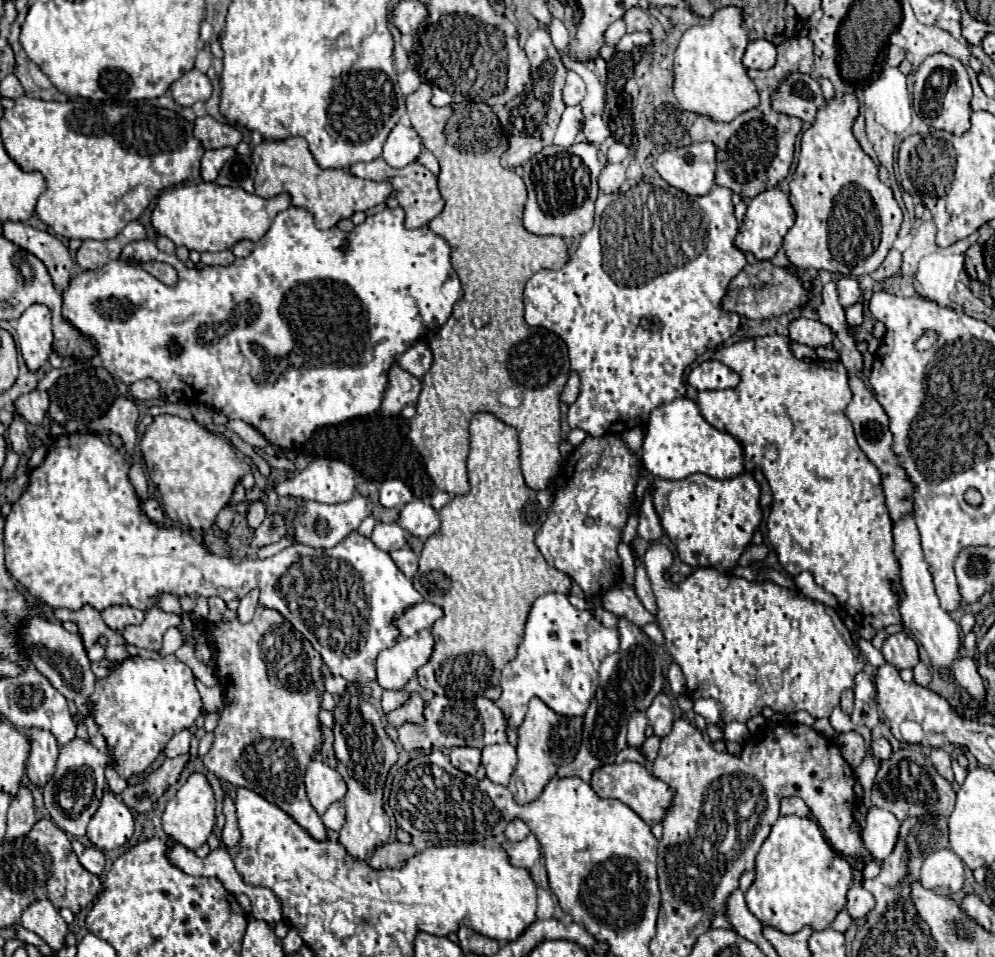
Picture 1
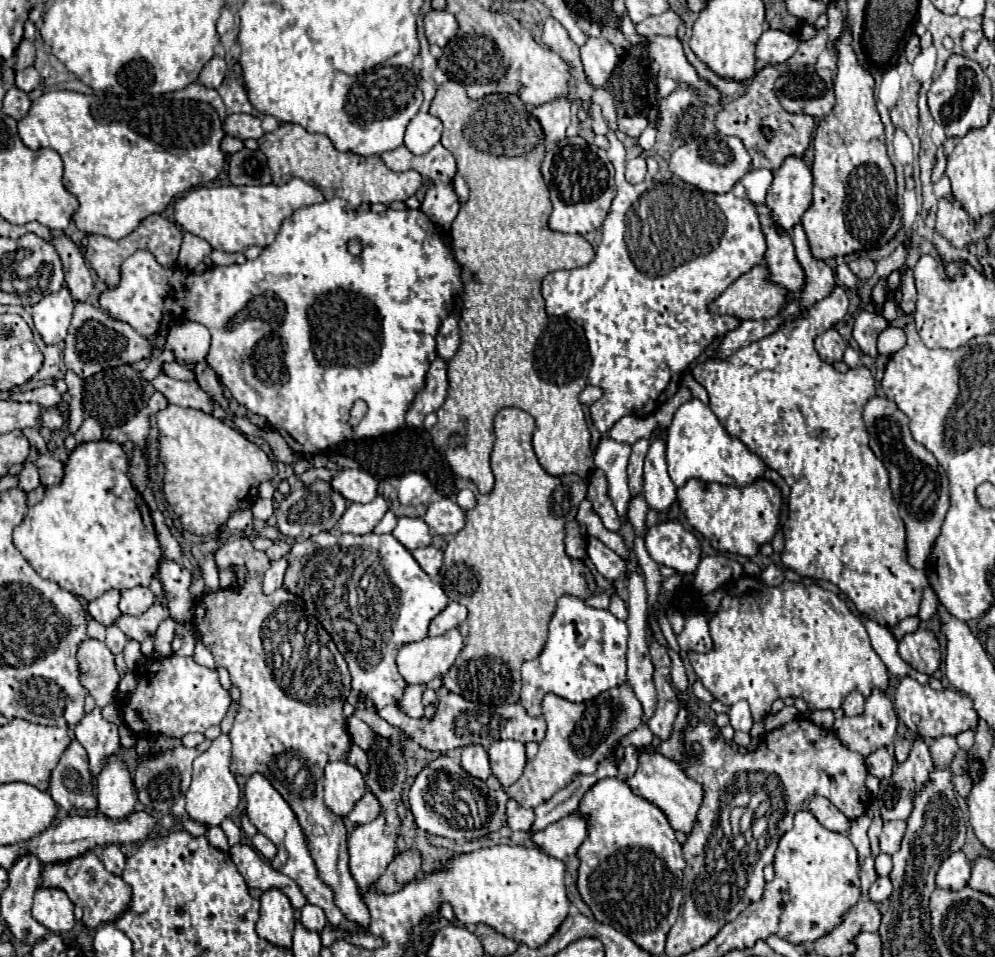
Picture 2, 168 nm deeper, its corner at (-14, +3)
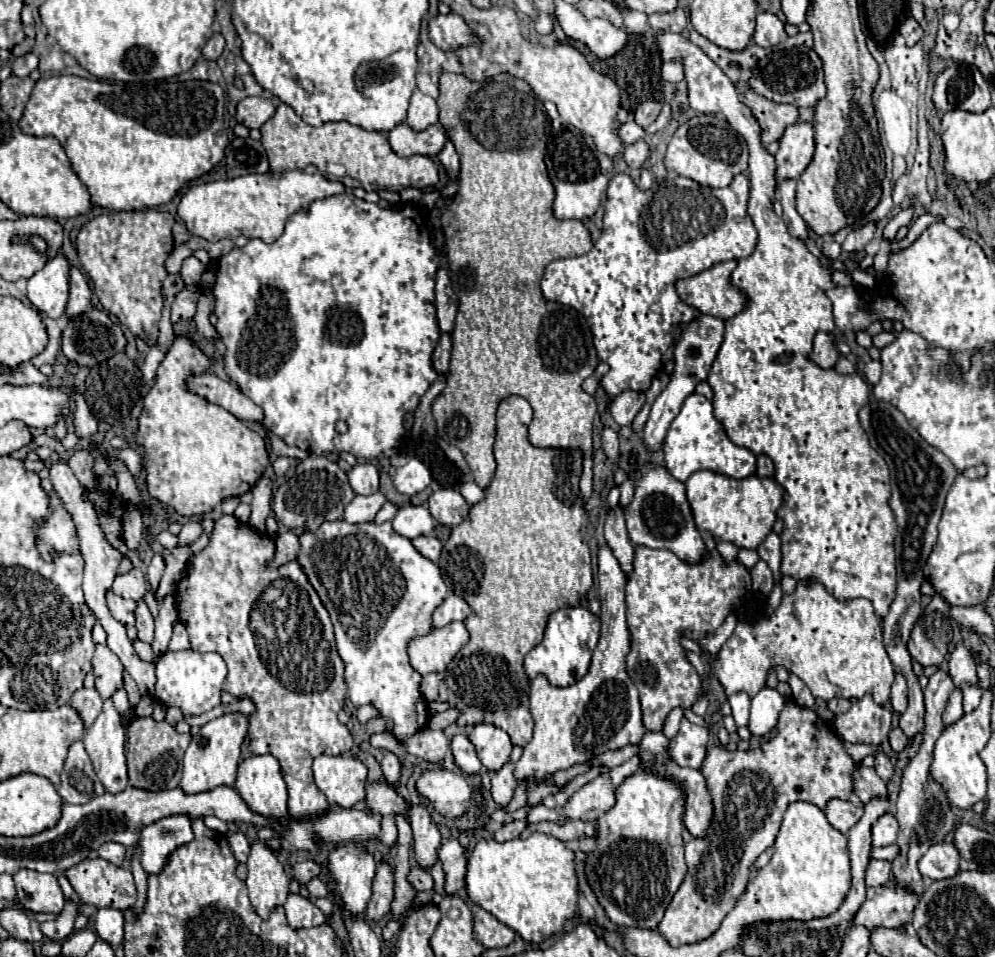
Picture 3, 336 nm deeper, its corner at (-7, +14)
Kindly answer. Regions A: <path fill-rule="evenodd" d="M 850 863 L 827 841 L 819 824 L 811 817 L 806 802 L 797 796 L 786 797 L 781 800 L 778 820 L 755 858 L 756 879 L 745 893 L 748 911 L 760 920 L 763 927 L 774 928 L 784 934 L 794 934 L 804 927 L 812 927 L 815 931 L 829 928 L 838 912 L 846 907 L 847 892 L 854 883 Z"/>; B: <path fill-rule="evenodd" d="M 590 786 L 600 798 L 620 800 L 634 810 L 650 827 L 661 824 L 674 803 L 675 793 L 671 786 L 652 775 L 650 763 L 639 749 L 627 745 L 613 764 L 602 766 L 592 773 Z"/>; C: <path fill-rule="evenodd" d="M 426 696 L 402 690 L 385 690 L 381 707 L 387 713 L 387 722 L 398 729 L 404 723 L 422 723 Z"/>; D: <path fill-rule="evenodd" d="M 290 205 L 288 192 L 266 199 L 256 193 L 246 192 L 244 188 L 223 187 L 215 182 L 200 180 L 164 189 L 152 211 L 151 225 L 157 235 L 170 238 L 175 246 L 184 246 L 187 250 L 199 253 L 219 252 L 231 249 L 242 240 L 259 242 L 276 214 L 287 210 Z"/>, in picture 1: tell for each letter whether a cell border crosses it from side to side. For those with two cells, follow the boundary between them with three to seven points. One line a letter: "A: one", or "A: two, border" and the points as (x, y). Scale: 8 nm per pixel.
A: two, border (779, 815), (795, 814), (800, 817), (811, 817)
B: two, border (615, 763), (632, 760), (649, 766)
C: two, border (410, 693), (409, 698), (404, 704), (386, 712)
D: one

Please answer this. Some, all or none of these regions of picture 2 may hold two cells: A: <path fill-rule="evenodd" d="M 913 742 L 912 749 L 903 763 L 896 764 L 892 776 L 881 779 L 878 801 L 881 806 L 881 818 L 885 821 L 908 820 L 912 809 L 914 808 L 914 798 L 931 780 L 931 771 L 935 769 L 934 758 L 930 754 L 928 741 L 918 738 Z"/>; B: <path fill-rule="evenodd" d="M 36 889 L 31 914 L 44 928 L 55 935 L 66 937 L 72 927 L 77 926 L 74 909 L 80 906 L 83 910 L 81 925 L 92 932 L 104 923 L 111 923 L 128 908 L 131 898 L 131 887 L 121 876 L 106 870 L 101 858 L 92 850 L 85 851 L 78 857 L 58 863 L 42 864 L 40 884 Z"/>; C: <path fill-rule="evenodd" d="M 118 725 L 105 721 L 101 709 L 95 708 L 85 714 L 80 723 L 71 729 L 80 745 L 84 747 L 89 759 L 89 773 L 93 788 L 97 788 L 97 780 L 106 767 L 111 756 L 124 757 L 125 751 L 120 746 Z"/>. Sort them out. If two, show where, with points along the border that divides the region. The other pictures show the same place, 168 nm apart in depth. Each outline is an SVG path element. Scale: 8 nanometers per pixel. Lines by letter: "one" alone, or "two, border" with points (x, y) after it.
A: one
B: two, border (39, 888), (61, 888), (75, 905)
C: one

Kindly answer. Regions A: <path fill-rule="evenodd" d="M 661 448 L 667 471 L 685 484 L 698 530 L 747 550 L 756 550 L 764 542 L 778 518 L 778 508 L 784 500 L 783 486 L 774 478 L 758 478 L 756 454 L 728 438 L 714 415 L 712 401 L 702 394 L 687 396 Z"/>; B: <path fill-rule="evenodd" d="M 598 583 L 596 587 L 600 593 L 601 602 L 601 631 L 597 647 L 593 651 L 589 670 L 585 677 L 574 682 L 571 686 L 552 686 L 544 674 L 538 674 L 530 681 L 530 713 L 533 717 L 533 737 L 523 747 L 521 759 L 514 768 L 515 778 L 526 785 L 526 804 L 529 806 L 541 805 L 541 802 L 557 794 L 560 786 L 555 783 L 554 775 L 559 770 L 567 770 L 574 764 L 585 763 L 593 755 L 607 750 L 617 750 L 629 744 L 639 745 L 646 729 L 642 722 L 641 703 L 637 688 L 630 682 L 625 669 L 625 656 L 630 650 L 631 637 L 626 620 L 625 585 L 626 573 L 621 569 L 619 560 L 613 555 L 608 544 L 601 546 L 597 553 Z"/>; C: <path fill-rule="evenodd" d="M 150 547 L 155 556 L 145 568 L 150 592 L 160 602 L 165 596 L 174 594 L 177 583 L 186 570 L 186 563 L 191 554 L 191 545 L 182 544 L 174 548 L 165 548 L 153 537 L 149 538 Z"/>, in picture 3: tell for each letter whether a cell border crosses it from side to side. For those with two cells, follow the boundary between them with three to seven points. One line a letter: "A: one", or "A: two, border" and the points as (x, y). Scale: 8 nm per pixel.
A: two, border (755, 475), (736, 479), (703, 469), (694, 472), (684, 483)
B: two, border (552, 776), (549, 774), (538, 778), (529, 775), (520, 781)
C: two, border (155, 553), (158, 553), (164, 561), (164, 569), (155, 594)

